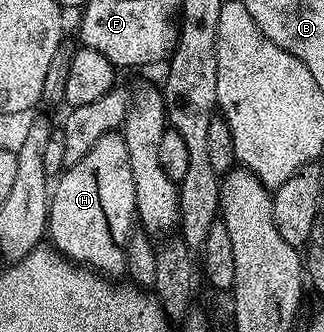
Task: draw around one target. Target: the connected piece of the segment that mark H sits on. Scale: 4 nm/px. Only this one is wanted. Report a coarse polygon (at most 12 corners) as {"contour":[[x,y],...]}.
{"contour":[[123,135],[55,181],[46,236],[116,278],[136,220]]}

